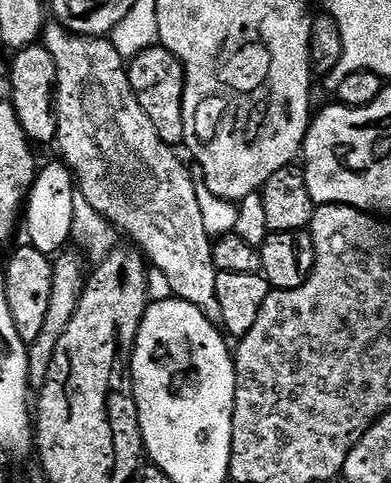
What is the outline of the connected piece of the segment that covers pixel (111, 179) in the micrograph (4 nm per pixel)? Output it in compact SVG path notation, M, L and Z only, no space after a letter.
M48 26L46 30L44 30L41 39L42 42L49 49L49 53L51 54L51 56L53 57L53 61L57 65L57 85L55 86L55 115L57 116L57 118L59 118L59 120L57 121L57 133L55 134L55 138L57 140L57 148L59 147L60 153L63 154L60 155L62 162L66 163L67 166L71 168L71 174L75 176L78 194L83 195L85 197L85 201L89 201L89 205L93 205L93 209L97 209L97 213L101 213L101 217L105 217L106 219L108 219L111 222L111 226L115 228L116 232L123 234L124 231L124 233L132 239L132 241L130 240L130 242L134 244L134 246L138 248L138 250L142 252L144 256L146 256L146 258L149 260L150 266L154 268L154 270L156 267L156 269L159 270L165 278L167 278L167 283L169 286L171 286L170 294L174 296L174 298L184 299L185 301L189 301L193 305L197 305L197 307L201 309L204 313L206 313L213 321L221 320L221 305L219 304L219 298L217 297L217 277L219 276L219 272L215 269L213 253L211 252L211 248L213 246L213 237L205 229L205 221L201 217L201 205L197 201L197 189L195 188L196 176L194 174L191 175L190 169L187 168L186 165L183 164L177 156L175 156L176 148L172 146L172 144L163 143L161 141L161 137L157 137L157 129L153 129L153 121L149 121L149 117L145 117L145 109L141 109L141 105L137 101L137 97L135 96L135 94L133 93L133 89L129 85L129 77L127 76L125 59L119 55L117 49L112 43L112 40L107 37L96 37L94 35L74 35L74 33L67 30L66 26L54 26L55 27Z

